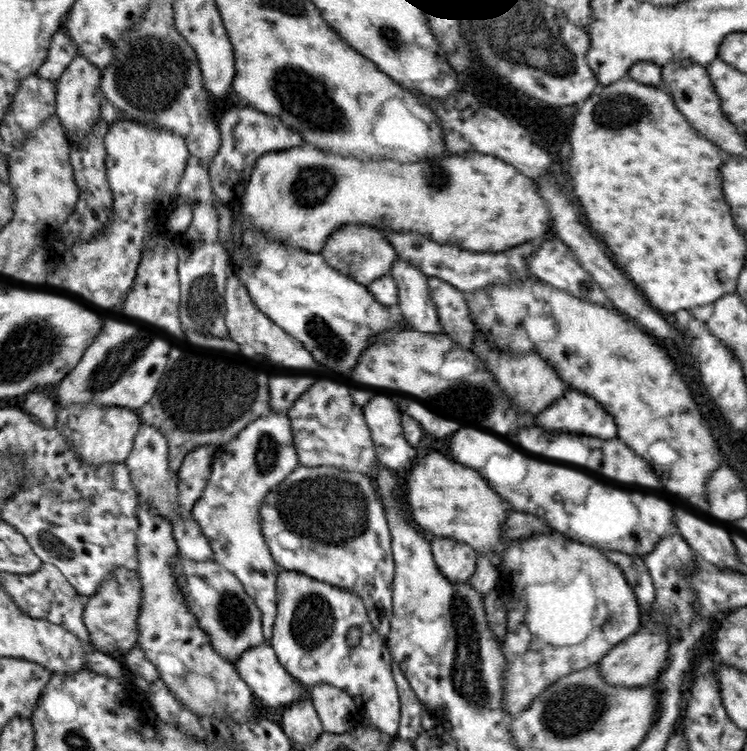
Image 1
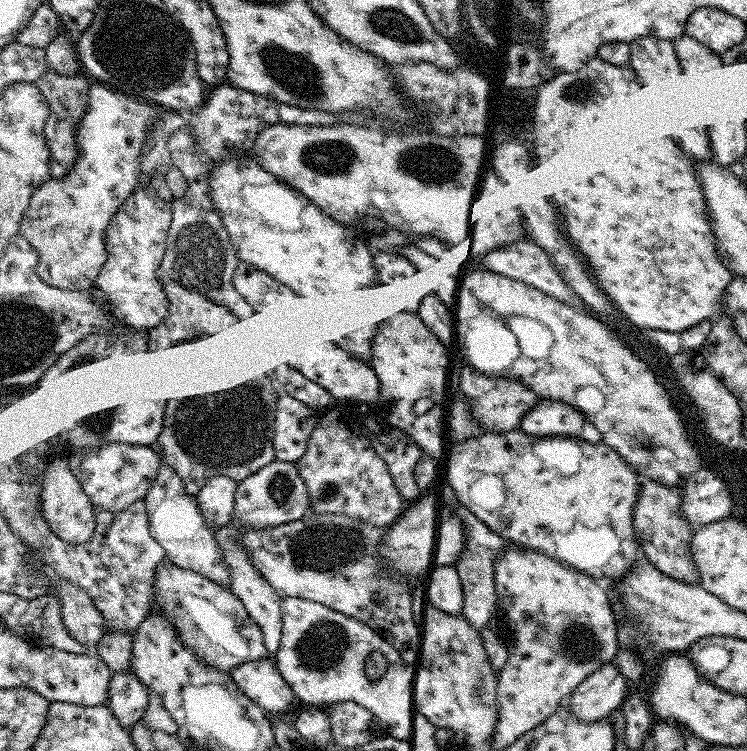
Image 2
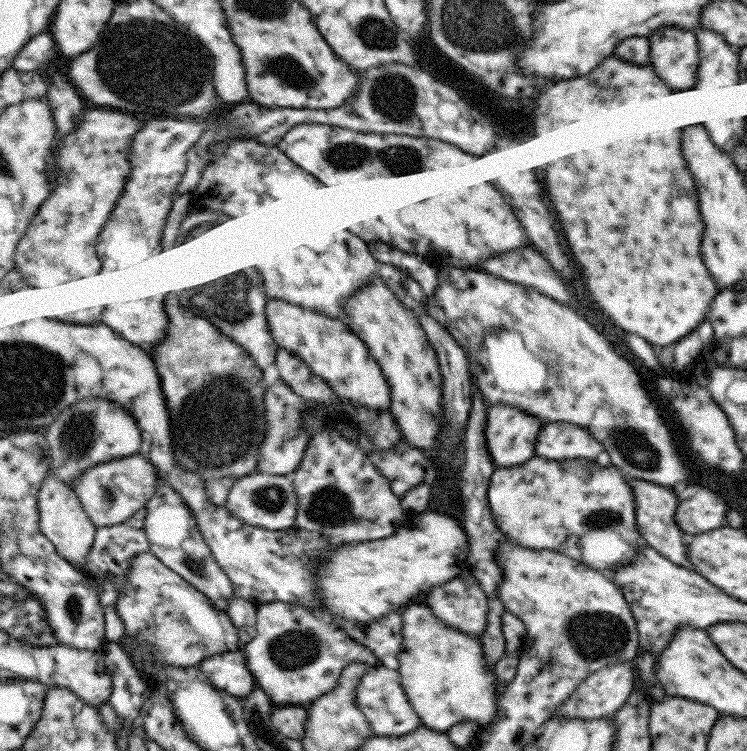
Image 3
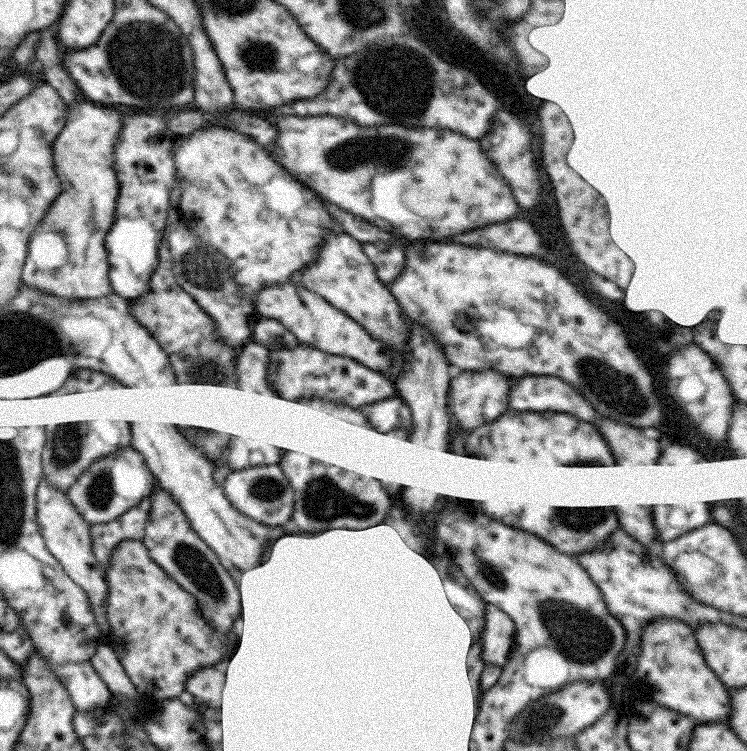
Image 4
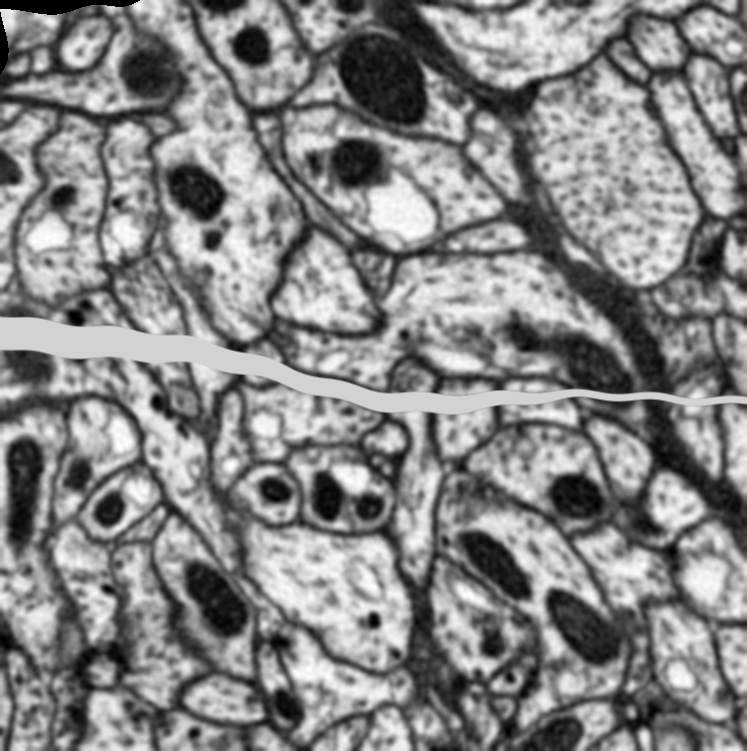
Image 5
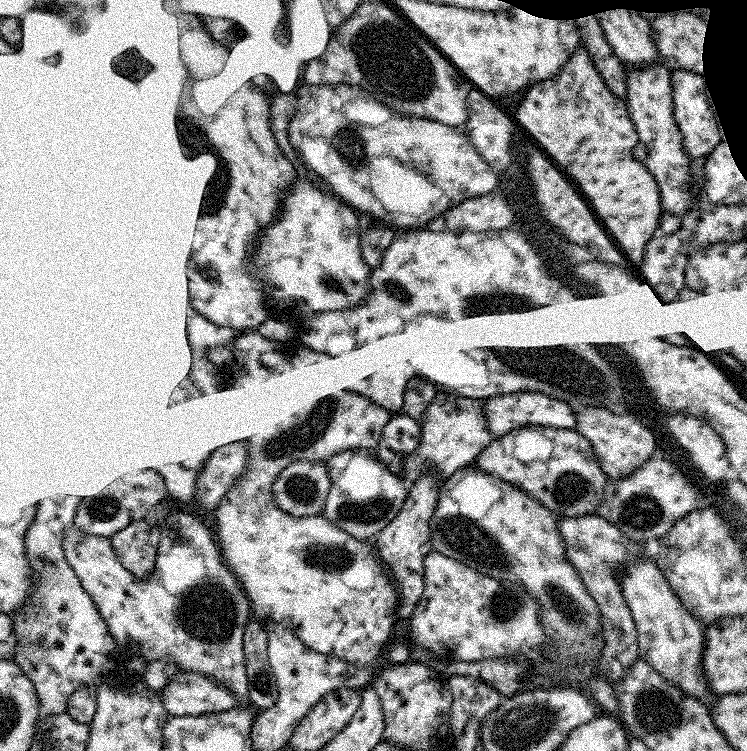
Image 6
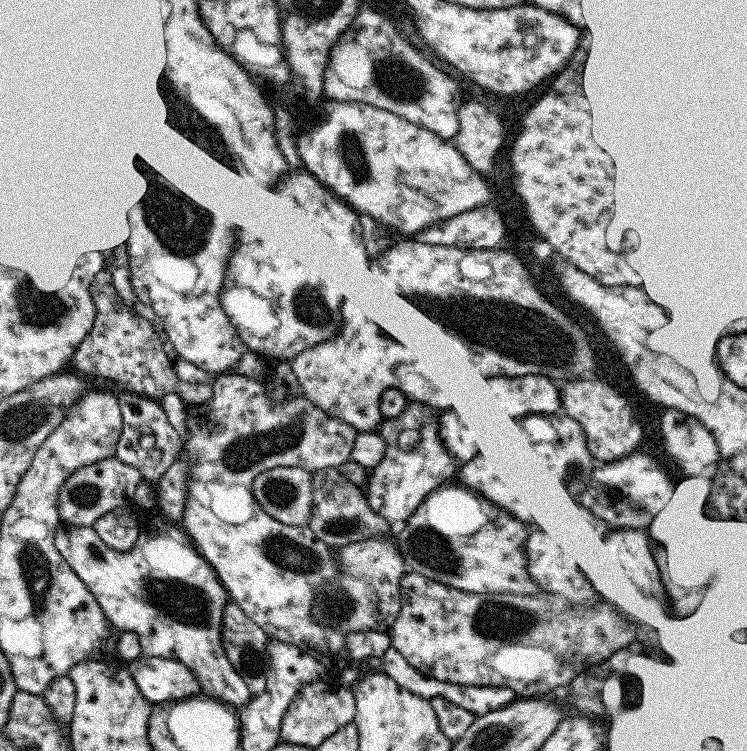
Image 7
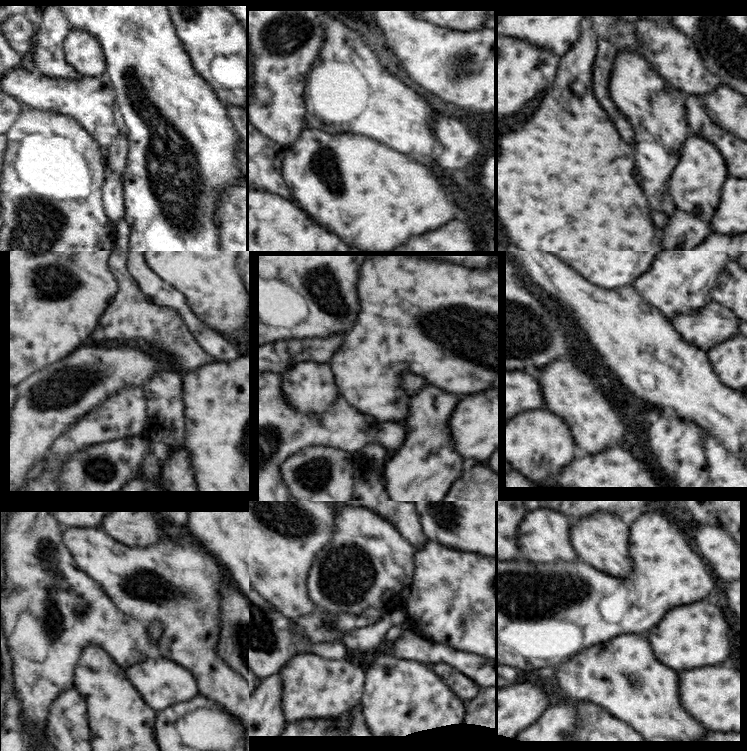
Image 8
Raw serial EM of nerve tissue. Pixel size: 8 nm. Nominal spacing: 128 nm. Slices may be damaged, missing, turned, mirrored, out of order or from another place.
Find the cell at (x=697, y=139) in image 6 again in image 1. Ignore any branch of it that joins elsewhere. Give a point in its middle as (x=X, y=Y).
(x=739, y=101)

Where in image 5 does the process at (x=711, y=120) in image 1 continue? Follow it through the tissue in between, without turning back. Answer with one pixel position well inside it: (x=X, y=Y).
(x=661, y=44)

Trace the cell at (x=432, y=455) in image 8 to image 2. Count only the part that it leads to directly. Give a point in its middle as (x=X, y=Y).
(x=499, y=405)

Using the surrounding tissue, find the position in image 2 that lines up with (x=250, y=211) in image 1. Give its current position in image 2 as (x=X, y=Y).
(x=250, y=173)

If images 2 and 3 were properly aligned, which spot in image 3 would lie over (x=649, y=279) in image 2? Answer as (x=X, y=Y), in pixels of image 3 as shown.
(x=650, y=288)

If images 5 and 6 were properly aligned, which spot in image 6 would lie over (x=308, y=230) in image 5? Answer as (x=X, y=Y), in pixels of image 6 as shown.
(x=313, y=209)

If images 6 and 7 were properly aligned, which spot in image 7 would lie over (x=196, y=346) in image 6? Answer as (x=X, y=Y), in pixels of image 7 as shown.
(x=183, y=389)

